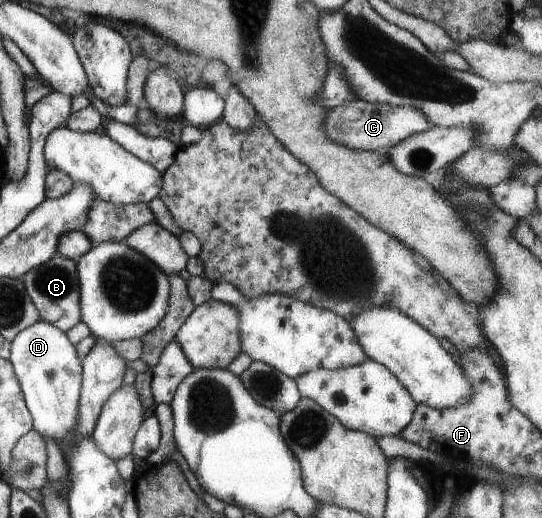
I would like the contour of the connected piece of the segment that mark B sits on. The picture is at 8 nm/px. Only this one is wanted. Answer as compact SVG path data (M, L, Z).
M54 253L44 264L26 270L20 278L24 288L38 311L42 322L52 324L54 328L66 332L80 322L80 304L78 304L78 276L76 261Z

